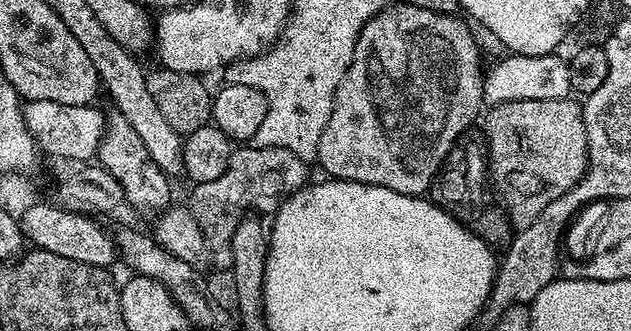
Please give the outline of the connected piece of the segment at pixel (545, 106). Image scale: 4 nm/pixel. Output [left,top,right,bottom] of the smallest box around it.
[483,98,589,230]

